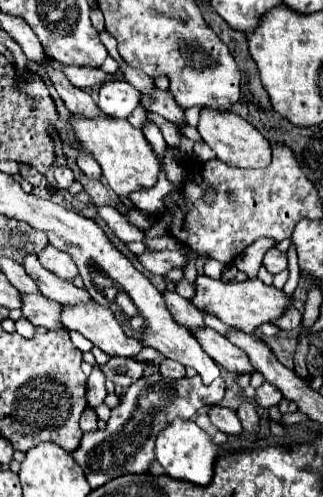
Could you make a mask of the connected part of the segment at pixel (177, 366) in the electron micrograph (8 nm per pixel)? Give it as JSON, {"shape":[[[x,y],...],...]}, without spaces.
{"shape":[[[163,359],[159,365],[159,373],[163,379],[181,379],[181,377],[185,377],[185,367],[181,367],[181,363],[177,363],[177,361]]]}

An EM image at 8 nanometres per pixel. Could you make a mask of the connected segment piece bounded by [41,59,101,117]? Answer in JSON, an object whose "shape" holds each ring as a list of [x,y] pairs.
{"shape":[[[43,59],[41,65],[43,65],[43,69],[47,71],[49,81],[55,85],[59,97],[65,101],[65,107],[67,107],[69,111],[81,111],[81,115],[85,115],[85,117],[101,115],[101,111],[97,111],[97,105],[95,105],[95,101],[91,99],[91,95],[85,93],[83,89],[73,87],[73,85],[69,83],[69,79],[65,77],[65,73],[57,71],[57,69],[49,63],[49,59]]]}

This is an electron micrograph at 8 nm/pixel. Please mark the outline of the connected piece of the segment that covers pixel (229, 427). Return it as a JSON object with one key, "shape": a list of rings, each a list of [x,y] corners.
{"shape":[[[215,405],[215,407],[209,409],[209,419],[213,421],[213,425],[217,429],[221,429],[227,435],[241,435],[241,431],[243,431],[243,427],[241,427],[241,423],[237,419],[237,413],[231,411],[231,409]]]}

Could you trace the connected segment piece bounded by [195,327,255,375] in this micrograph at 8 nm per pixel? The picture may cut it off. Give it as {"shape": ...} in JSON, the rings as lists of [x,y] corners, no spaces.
{"shape":[[[205,327],[205,331],[197,331],[195,337],[201,343],[201,347],[209,353],[209,357],[213,361],[217,361],[223,369],[233,371],[237,375],[255,373],[255,367],[249,363],[247,353],[243,349],[239,349],[237,345],[233,345],[227,337],[221,337],[219,333],[215,333],[209,327]]]}

